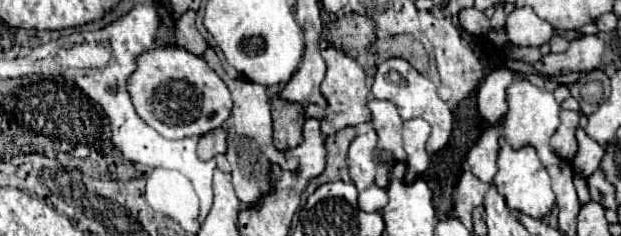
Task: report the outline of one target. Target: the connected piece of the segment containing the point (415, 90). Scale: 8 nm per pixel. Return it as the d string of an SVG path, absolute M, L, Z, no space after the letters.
M389 59L385 63L379 63L371 93L373 93L375 99L387 99L387 101L395 103L395 107L399 109L399 115L405 121L421 117L431 125L433 131L431 131L431 137L429 137L429 155L441 151L449 143L451 131L453 131L453 113L451 113L451 109L439 99L437 87L433 85L433 81L423 77L419 71L415 71L405 59Z

